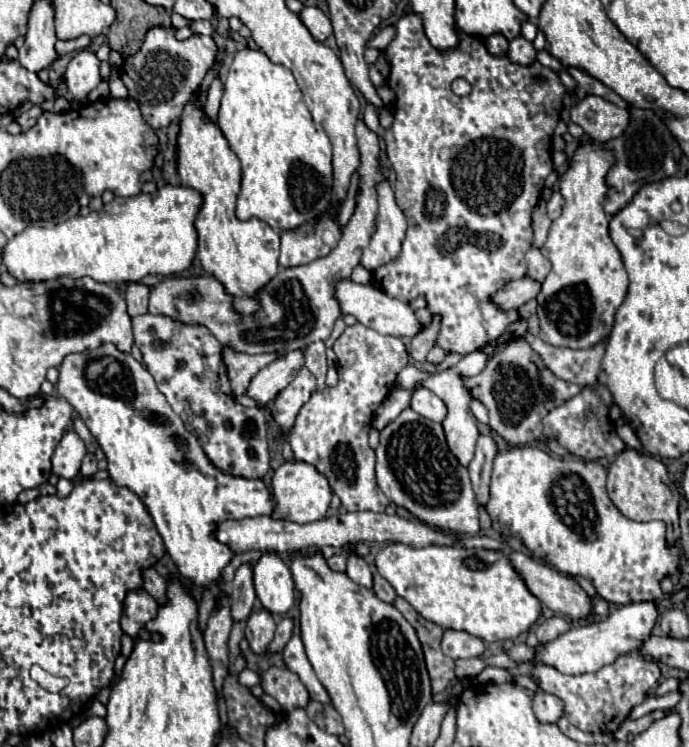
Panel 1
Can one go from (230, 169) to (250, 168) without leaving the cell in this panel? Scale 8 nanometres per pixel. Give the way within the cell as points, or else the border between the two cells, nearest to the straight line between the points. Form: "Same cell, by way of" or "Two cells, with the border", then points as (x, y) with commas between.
Two cells, with the border (221, 131), (223, 136), (225, 136), (225, 140), (229, 143), (229, 148), (233, 150), (241, 163), (241, 189), (236, 199), (236, 209)

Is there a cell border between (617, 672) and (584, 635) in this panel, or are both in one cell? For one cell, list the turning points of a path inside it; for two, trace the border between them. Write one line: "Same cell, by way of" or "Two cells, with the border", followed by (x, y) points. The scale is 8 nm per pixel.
Two cells, with the border (536, 664), (552, 666), (566, 675), (578, 676), (597, 672), (603, 666), (613, 664), (619, 656), (630, 653), (637, 654)

